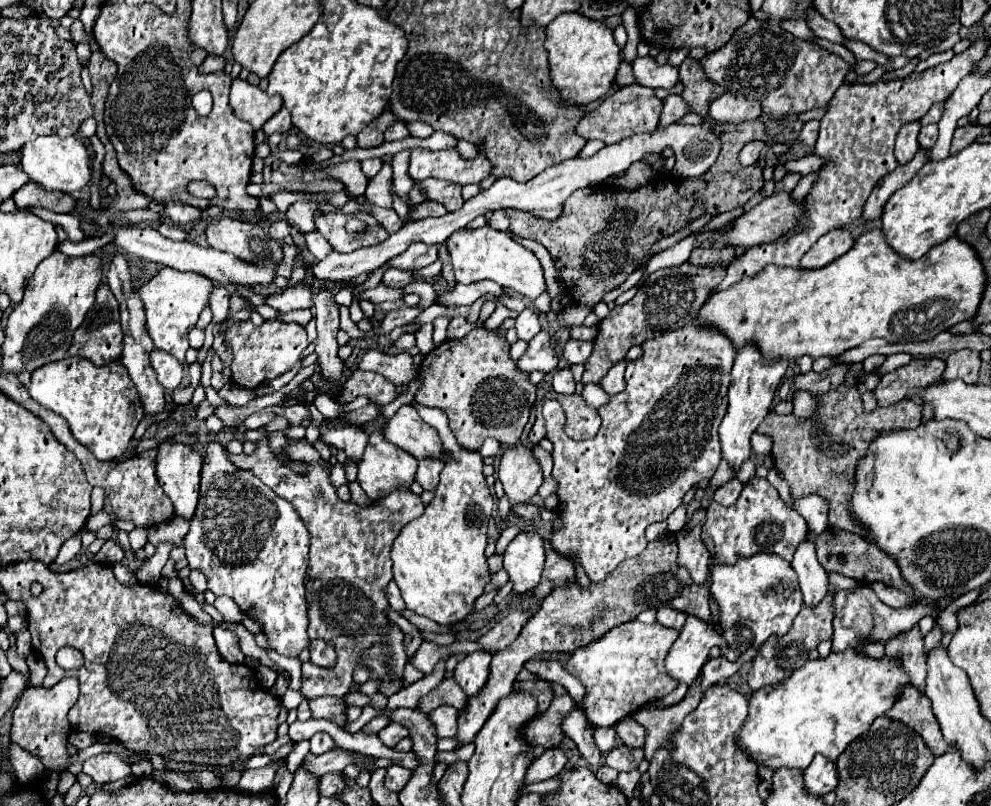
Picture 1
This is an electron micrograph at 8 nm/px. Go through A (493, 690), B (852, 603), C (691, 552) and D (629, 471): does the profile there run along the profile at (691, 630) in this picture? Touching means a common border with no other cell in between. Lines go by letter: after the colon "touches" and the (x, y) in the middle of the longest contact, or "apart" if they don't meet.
A: touches (703, 621)
B: apart
C: apart
D: apart

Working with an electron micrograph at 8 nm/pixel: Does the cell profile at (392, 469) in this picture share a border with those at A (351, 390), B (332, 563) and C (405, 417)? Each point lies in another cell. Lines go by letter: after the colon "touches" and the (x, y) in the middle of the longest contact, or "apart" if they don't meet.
A: apart
B: touches (391, 492)
C: touches (398, 446)

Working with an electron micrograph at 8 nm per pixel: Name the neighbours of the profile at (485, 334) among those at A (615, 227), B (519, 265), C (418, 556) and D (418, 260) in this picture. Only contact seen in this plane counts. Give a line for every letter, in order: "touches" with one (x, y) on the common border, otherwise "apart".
A: apart
B: apart
C: touches (449, 427)
D: apart

